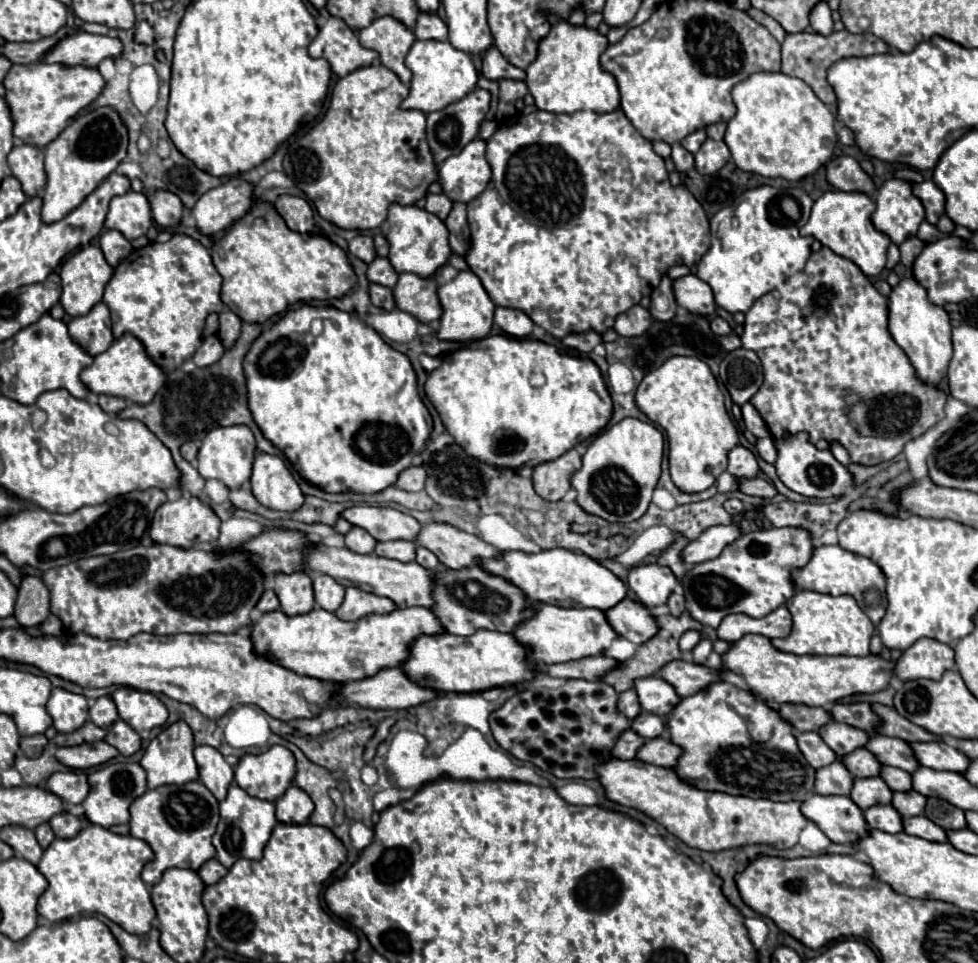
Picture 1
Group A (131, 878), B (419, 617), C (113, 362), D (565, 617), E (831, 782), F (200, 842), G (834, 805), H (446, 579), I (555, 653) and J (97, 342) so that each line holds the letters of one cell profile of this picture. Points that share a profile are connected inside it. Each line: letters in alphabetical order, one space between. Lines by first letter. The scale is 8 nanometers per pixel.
A
B
C
D I
E
F
G
H
J

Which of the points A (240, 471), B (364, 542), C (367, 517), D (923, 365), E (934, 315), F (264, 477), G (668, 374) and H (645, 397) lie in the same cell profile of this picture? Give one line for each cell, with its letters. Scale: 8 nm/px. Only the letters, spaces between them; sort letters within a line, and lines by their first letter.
A
B
C
D E
F
G H

